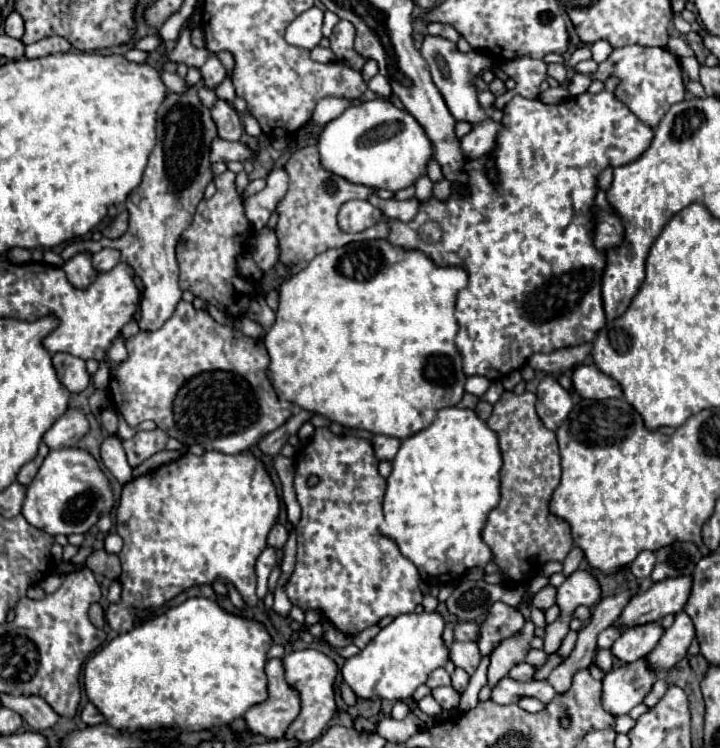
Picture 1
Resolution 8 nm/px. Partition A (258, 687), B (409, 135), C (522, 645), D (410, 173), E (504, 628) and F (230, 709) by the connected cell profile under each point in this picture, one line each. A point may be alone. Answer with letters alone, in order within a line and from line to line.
A F
B D
C
E

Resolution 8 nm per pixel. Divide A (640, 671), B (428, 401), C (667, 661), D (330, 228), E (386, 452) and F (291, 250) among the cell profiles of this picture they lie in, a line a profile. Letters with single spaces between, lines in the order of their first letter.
A
B
C
D F
E

